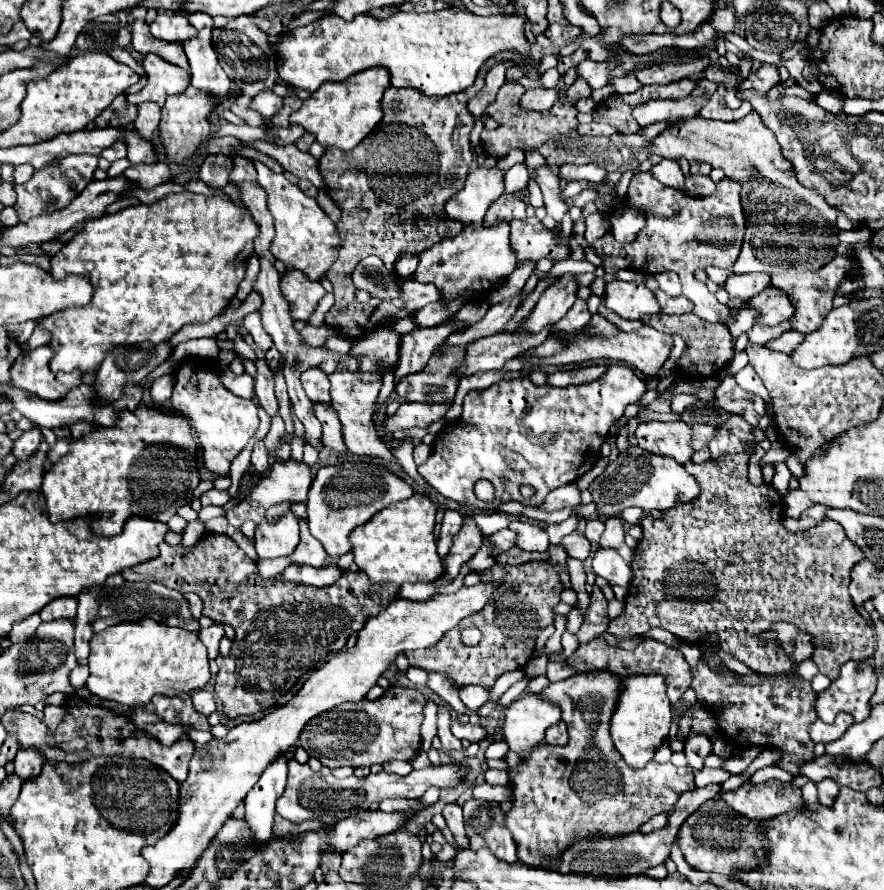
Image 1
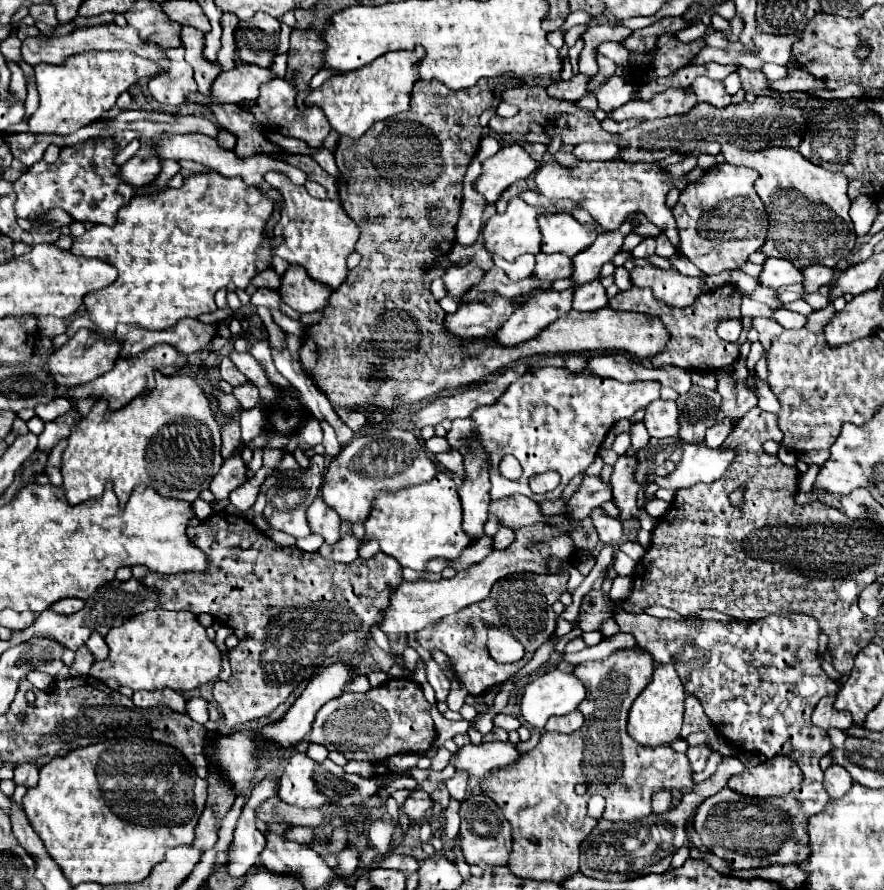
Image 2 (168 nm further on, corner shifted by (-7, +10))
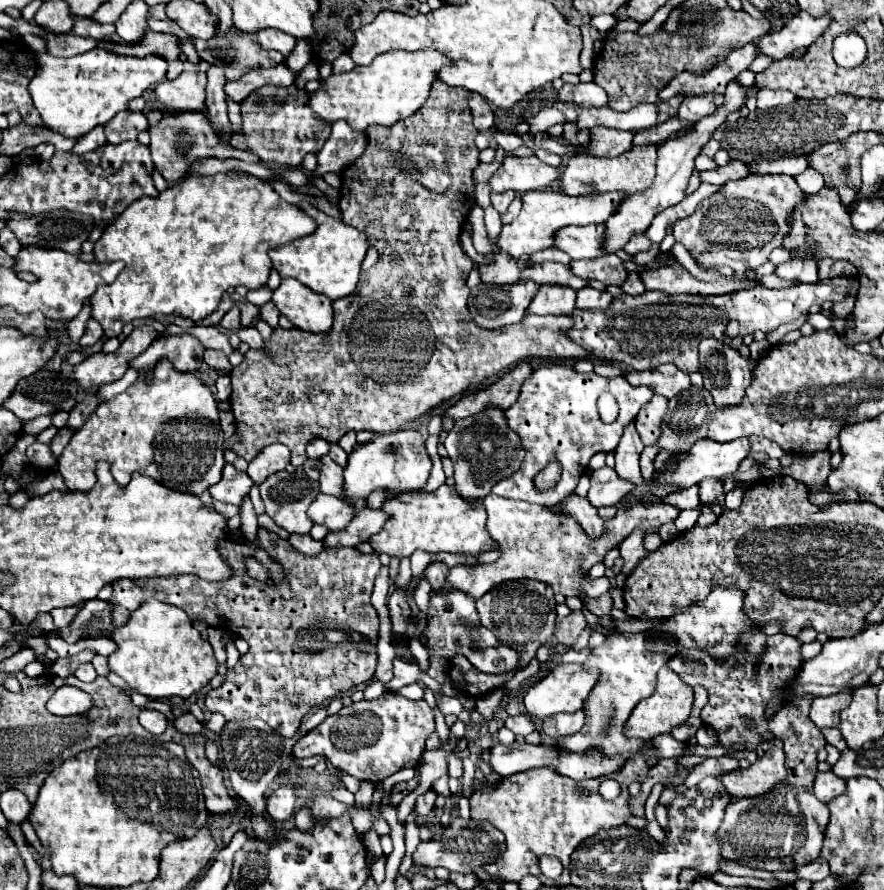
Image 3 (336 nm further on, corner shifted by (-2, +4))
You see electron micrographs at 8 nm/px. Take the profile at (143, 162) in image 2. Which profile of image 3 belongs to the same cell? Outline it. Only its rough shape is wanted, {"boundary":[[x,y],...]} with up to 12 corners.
{"boundary":[[198,110],[166,114],[148,128],[152,162],[168,182],[202,158],[234,150]]}

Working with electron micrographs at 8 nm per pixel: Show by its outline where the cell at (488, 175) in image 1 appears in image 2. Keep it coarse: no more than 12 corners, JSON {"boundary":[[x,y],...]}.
{"boundary":[[519,144],[483,162],[475,190],[495,204],[539,164]]}

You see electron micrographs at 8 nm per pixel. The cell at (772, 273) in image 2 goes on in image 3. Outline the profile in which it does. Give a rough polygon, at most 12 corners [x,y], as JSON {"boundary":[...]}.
{"boundary":[[814,258],[784,262],[774,272],[786,280],[816,282]]}

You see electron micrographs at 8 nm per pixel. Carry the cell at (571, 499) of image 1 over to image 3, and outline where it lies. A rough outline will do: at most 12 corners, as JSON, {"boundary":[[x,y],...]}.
{"boundary":[[614,468],[590,474],[588,500],[596,508],[614,506],[636,484]]}

